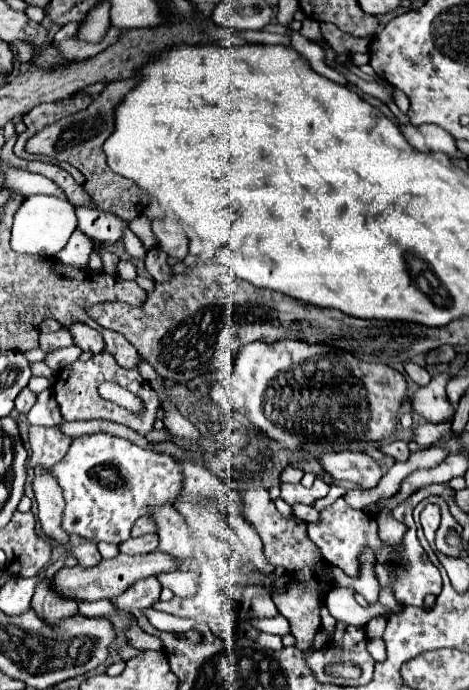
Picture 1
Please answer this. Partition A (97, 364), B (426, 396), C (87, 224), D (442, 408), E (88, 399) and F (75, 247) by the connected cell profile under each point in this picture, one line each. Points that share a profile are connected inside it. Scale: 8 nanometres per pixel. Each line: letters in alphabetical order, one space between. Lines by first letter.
A E
B D
C
F

